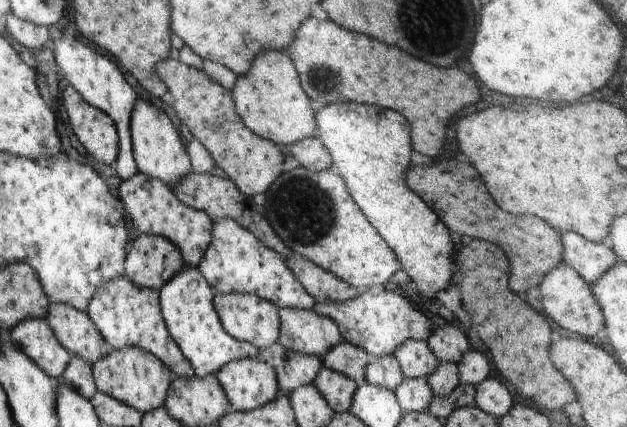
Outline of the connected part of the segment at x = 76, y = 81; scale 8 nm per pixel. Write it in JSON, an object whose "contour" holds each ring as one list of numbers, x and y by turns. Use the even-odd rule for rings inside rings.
{"contour":[[52,27,49,29,49,35,52,44,54,44,53,52,56,64,59,66,60,75,68,80,69,84,80,93,80,96,83,96,85,101,111,116,119,136,119,153,113,165,114,169,116,169,122,180,132,178,139,172,133,155,130,132,130,117,137,101,136,93,128,85,116,64,112,60,108,60,106,56,98,54,94,48,86,46,76,36,68,36,64,30]]}

